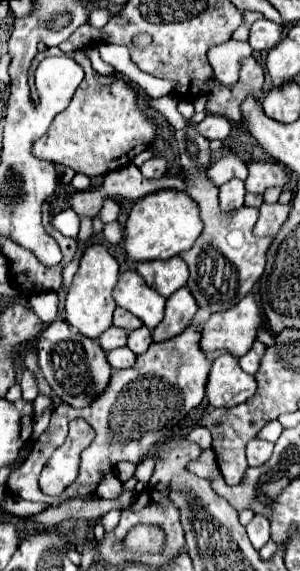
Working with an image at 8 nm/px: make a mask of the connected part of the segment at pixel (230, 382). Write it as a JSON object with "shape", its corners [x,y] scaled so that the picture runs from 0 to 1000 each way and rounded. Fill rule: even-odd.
{"shape":[[[733,623],[713,630],[693,673],[687,673],[687,697],[713,715],[767,715],[820,704],[853,687],[847,658],[820,655],[793,627],[780,623]]]}

